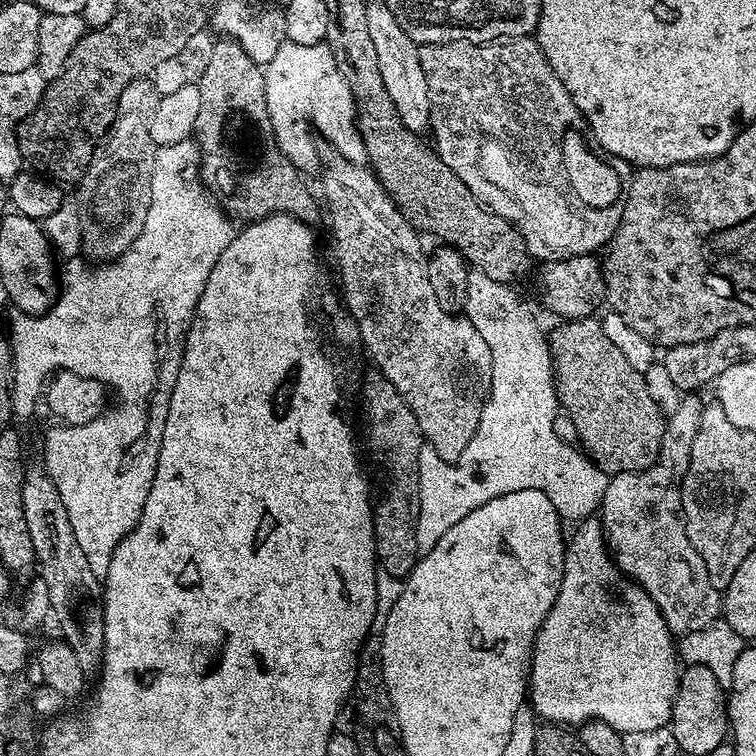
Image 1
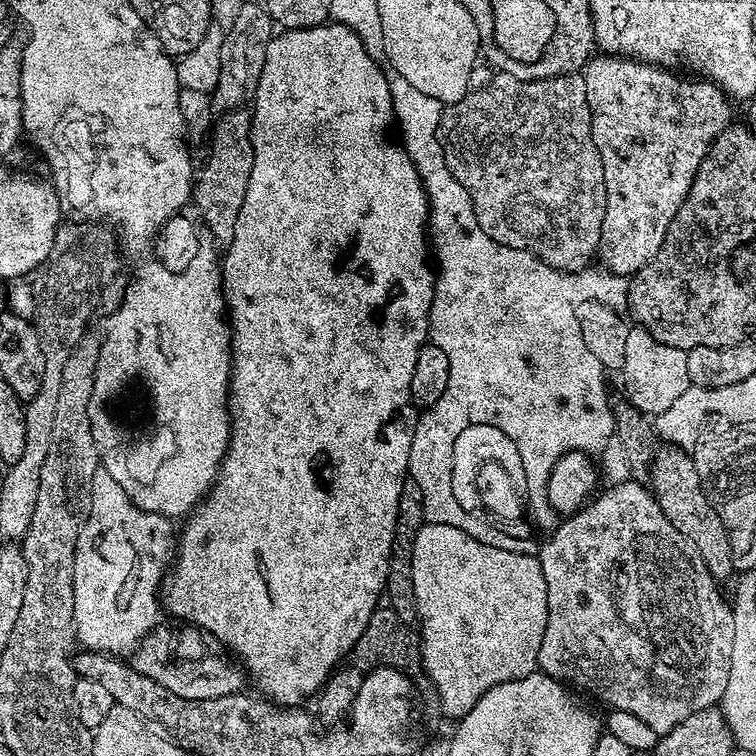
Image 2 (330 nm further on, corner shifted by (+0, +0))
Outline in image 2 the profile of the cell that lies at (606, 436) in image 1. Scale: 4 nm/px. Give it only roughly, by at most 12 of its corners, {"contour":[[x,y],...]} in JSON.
{"contour":[[664,446],[650,491],[718,582],[733,575],[722,518],[691,455]]}

